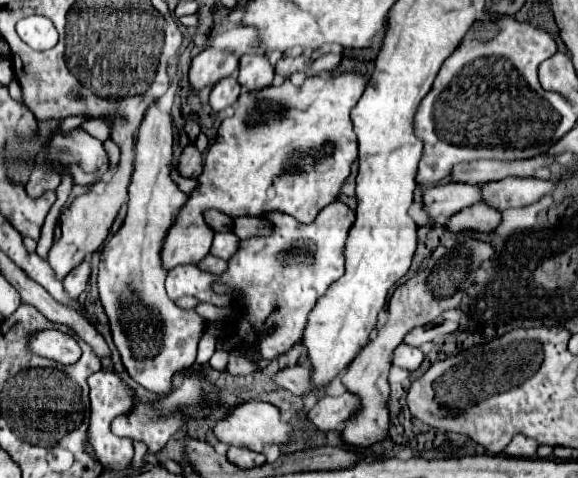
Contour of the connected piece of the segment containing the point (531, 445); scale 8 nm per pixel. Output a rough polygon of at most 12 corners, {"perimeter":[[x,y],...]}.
{"perimeter":[[517,434],[503,454],[533,458],[537,440]]}

